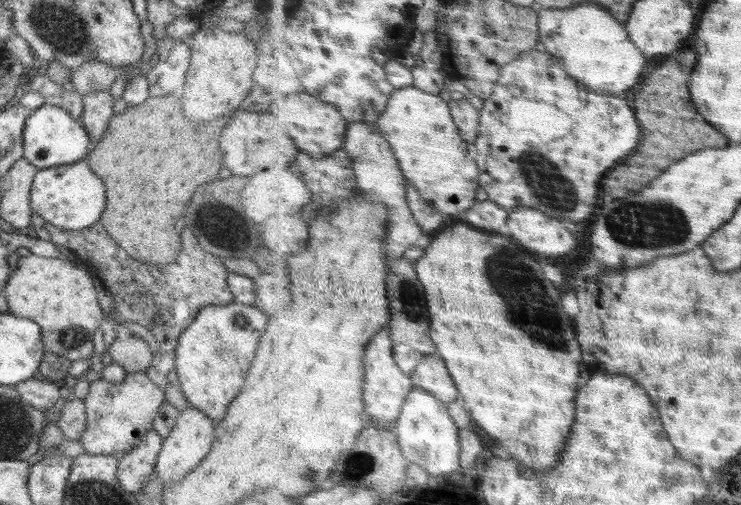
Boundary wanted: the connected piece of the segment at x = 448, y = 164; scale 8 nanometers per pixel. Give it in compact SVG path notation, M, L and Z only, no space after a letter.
M407 86L392 95L387 111L378 120L383 135L391 141L400 158L403 172L420 190L426 200L438 210L454 218L467 213L477 202L482 172L478 160L473 160L468 141L456 124L451 104L440 95Z

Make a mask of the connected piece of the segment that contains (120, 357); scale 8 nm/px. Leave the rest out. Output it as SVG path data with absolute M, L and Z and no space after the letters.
M122 332L112 344L108 344L109 350L114 363L118 363L124 371L128 373L146 372L153 360L153 353L148 342L131 333Z

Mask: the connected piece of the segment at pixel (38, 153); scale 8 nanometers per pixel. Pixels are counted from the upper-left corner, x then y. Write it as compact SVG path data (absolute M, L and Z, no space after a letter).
M44 103L28 115L23 130L23 157L36 169L46 169L82 161L88 152L91 138L81 119L70 116L60 107Z

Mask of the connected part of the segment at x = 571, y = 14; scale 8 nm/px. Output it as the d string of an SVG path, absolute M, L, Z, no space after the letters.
M582 4L572 10L548 8L540 10L541 42L588 88L604 94L620 96L634 88L648 66L648 58L631 39L628 28L618 22L606 8L598 4Z

